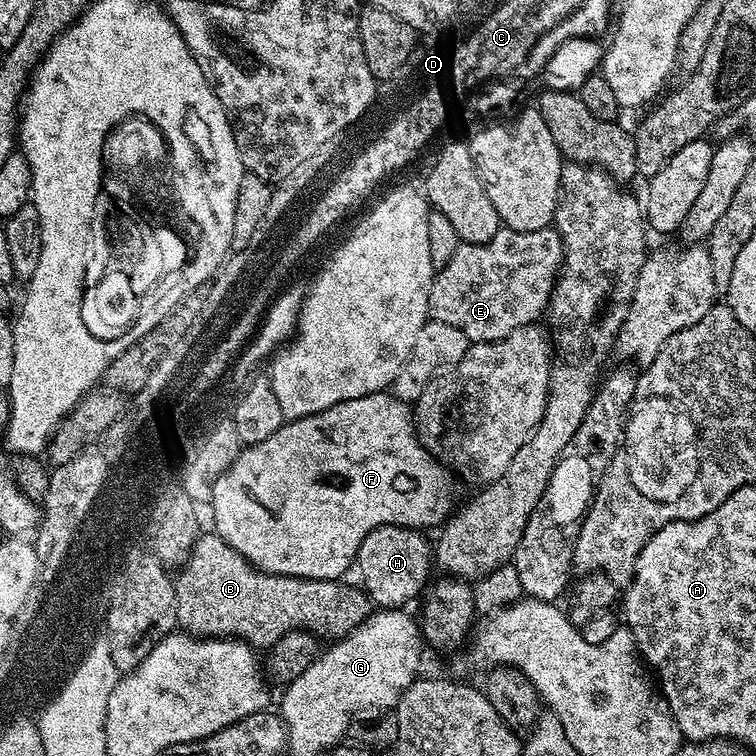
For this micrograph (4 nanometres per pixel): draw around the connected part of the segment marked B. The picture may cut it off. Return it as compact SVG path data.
M215 531L200 534L192 547L188 560L175 573L176 622L187 635L201 638L231 638L243 640L257 650L271 648L278 638L291 632L311 632L317 638L343 638L349 636L370 614L370 601L359 587L339 584L339 579L307 580L297 576L279 576L261 572L234 546L230 546Z

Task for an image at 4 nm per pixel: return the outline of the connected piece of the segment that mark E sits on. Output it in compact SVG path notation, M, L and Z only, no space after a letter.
M502 226L490 242L461 243L454 258L433 275L429 317L446 322L446 326L458 326L472 344L506 338L506 334L541 319L563 262L564 243L555 227L519 232Z

